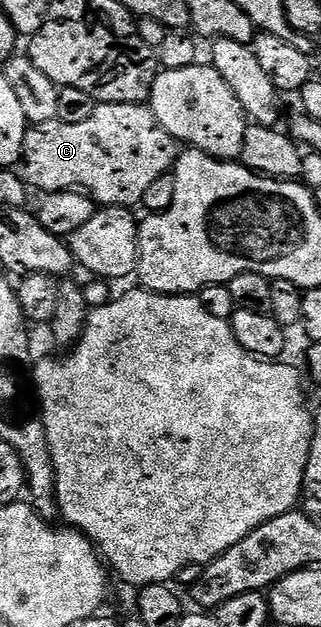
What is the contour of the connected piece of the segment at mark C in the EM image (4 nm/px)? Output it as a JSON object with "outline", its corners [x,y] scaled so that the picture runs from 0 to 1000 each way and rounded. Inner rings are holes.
{"outline":[[[315,164],[299,169],[293,180],[280,180],[280,187],[268,187],[268,193],[252,193],[243,199],[206,199],[184,193],[165,193],[159,196],[115,196],[90,201],[75,220],[75,246],[69,249],[69,268],[75,266],[75,273],[69,271],[69,279],[109,303],[115,298],[125,308],[246,301],[252,306],[271,308],[283,316],[296,317],[302,325],[330,330],[393,330],[411,333],[421,332],[421,324],[424,329],[445,325],[455,314],[455,301],[467,301],[467,293],[477,289],[492,289],[492,282],[520,279],[539,271],[551,246],[551,223],[539,222],[530,212],[517,212],[517,206],[505,206],[505,199],[480,187],[470,169],[445,164]]]}

